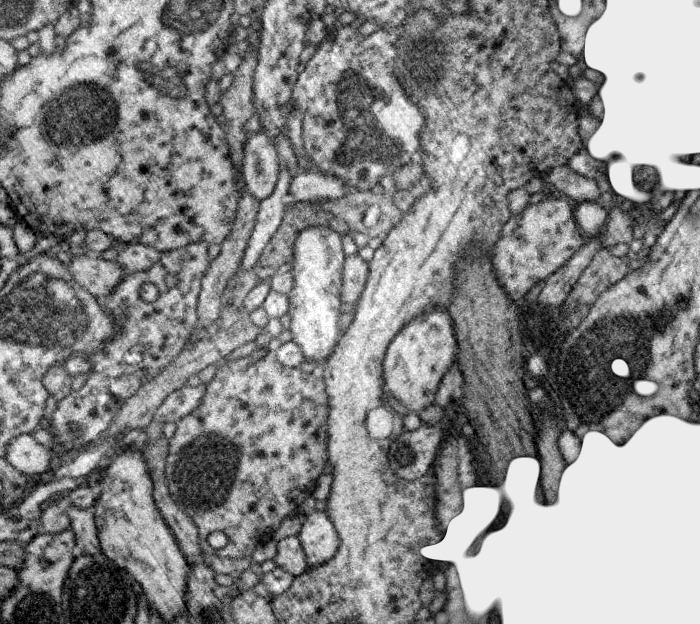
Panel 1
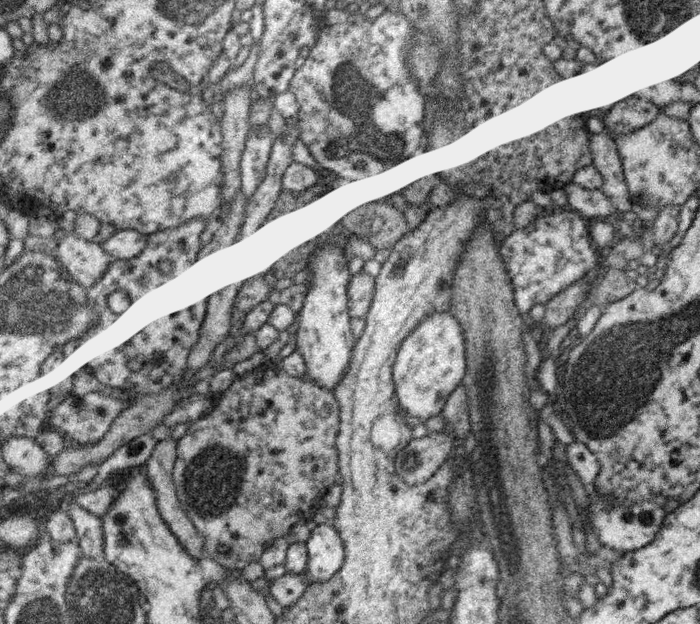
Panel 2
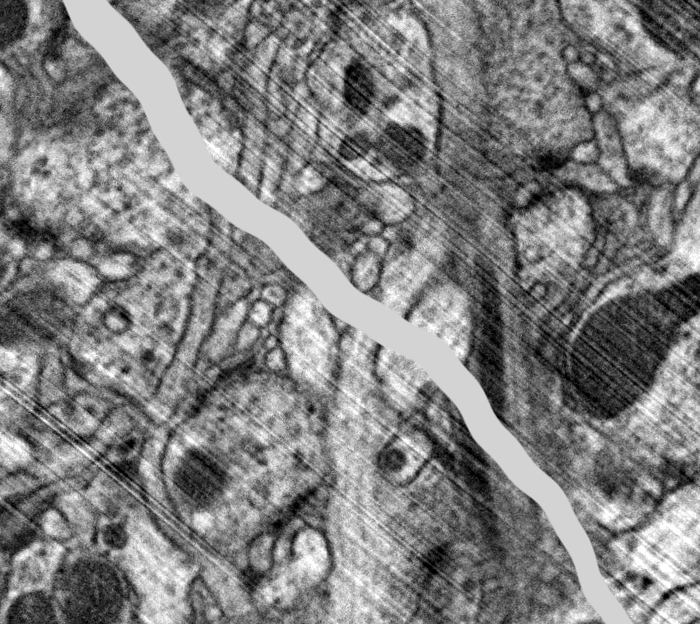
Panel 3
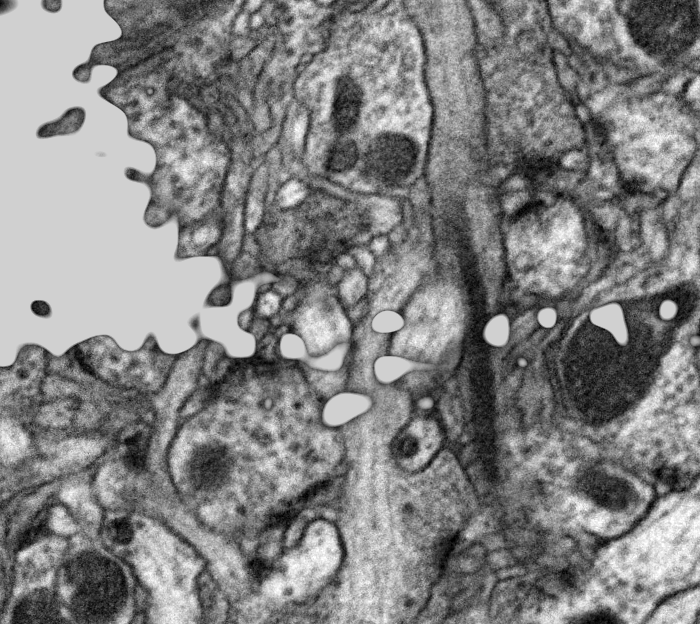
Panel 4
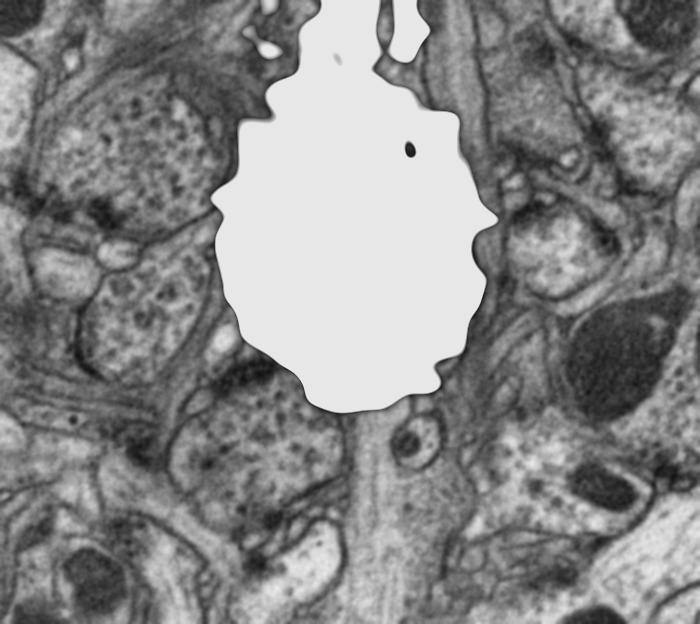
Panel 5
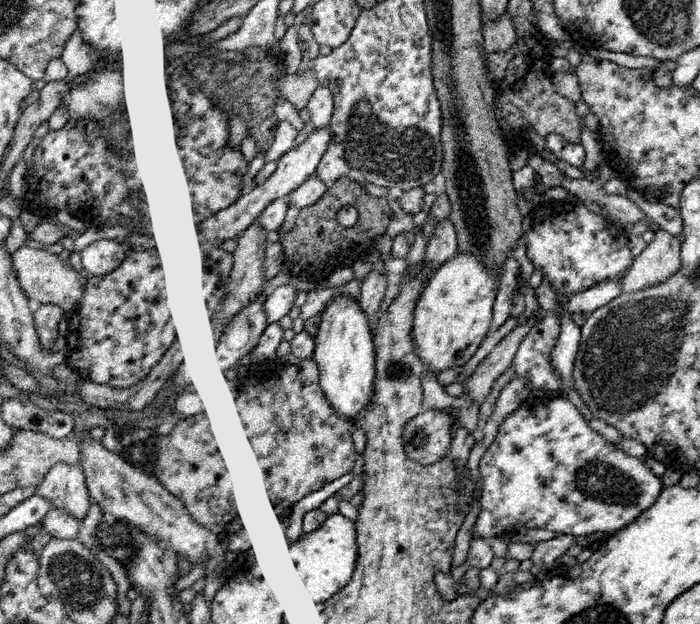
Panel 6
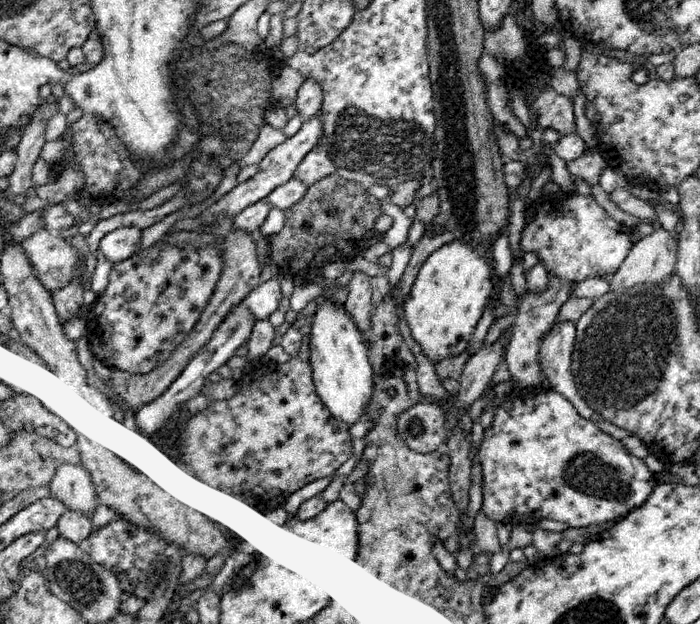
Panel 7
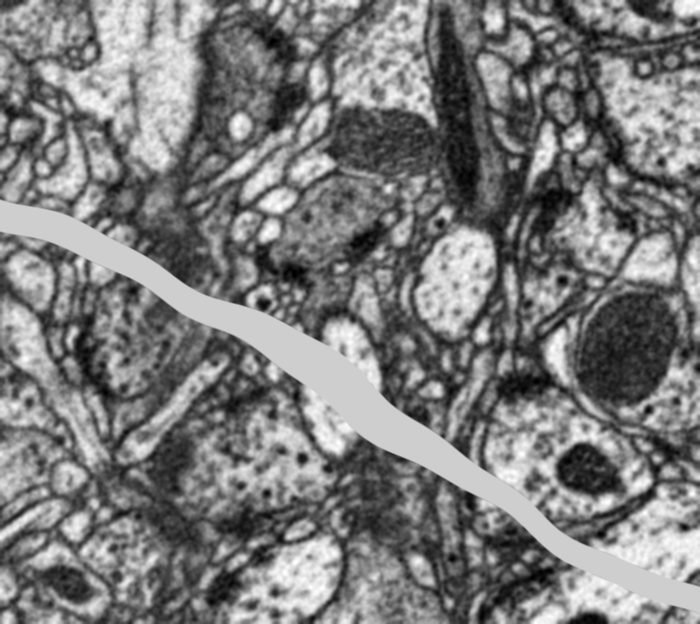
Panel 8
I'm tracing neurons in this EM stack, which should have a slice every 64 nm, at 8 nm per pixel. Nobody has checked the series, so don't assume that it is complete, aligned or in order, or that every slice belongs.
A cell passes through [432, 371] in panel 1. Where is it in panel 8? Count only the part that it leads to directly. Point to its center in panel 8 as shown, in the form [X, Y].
[459, 274]

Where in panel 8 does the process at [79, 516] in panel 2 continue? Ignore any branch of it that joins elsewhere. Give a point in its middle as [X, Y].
[69, 479]

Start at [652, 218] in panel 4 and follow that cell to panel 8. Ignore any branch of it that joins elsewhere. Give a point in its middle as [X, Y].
[655, 259]

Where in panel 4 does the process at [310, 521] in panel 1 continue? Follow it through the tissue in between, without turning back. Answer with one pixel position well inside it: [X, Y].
[300, 573]

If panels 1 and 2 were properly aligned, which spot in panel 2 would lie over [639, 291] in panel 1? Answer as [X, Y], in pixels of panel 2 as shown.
[648, 307]

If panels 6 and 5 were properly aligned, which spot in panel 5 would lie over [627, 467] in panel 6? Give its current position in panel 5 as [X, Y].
[618, 470]

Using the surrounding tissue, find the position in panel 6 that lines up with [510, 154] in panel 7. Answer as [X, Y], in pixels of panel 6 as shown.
[515, 160]

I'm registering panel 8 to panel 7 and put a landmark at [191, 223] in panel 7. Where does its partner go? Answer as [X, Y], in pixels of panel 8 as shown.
[189, 226]

